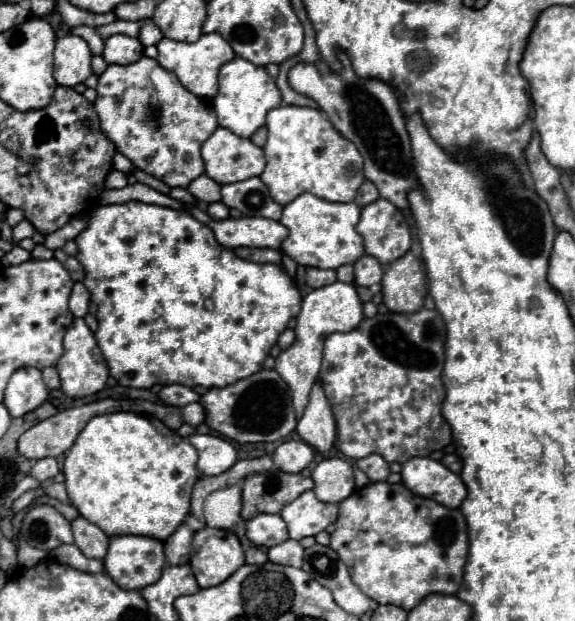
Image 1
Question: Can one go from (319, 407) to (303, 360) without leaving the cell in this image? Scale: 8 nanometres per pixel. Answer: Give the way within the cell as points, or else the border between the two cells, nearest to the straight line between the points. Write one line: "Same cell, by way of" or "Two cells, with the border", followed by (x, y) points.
Two cells, with the border (297, 420), (303, 417), (305, 408), (307, 407), (307, 404), (310, 400), (311, 388), (317, 382), (319, 382)

